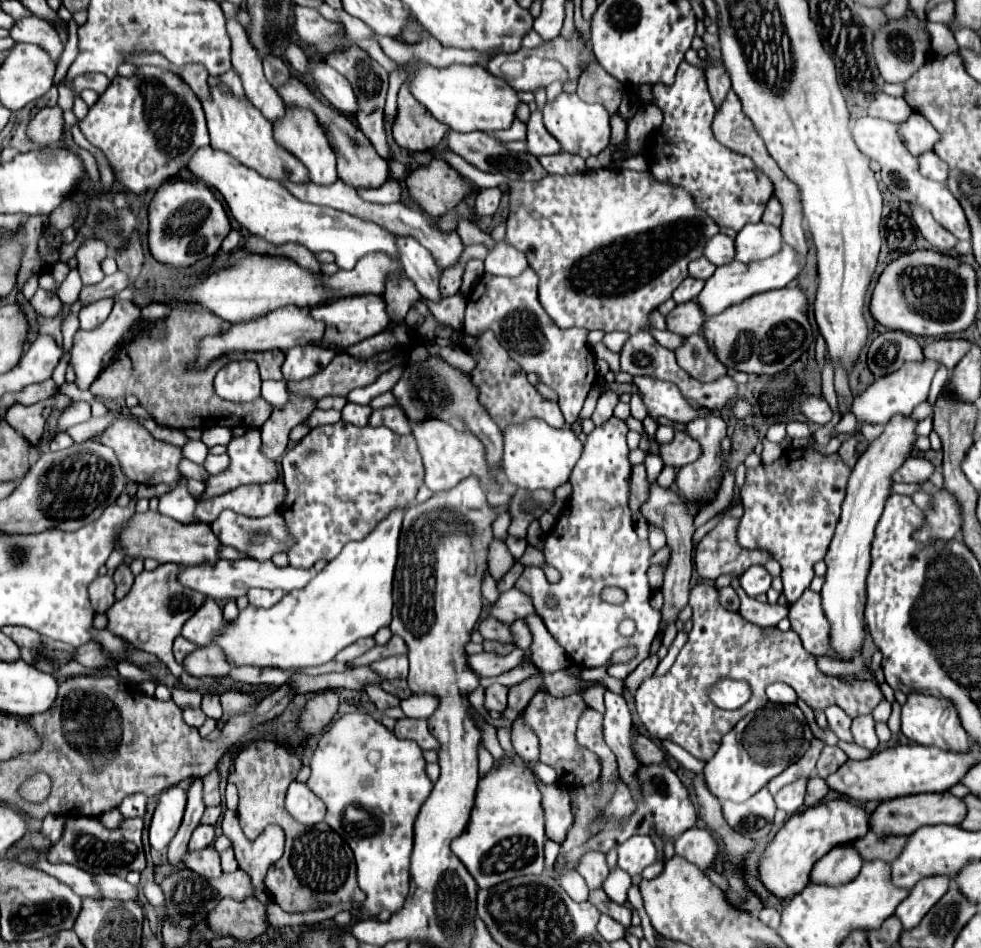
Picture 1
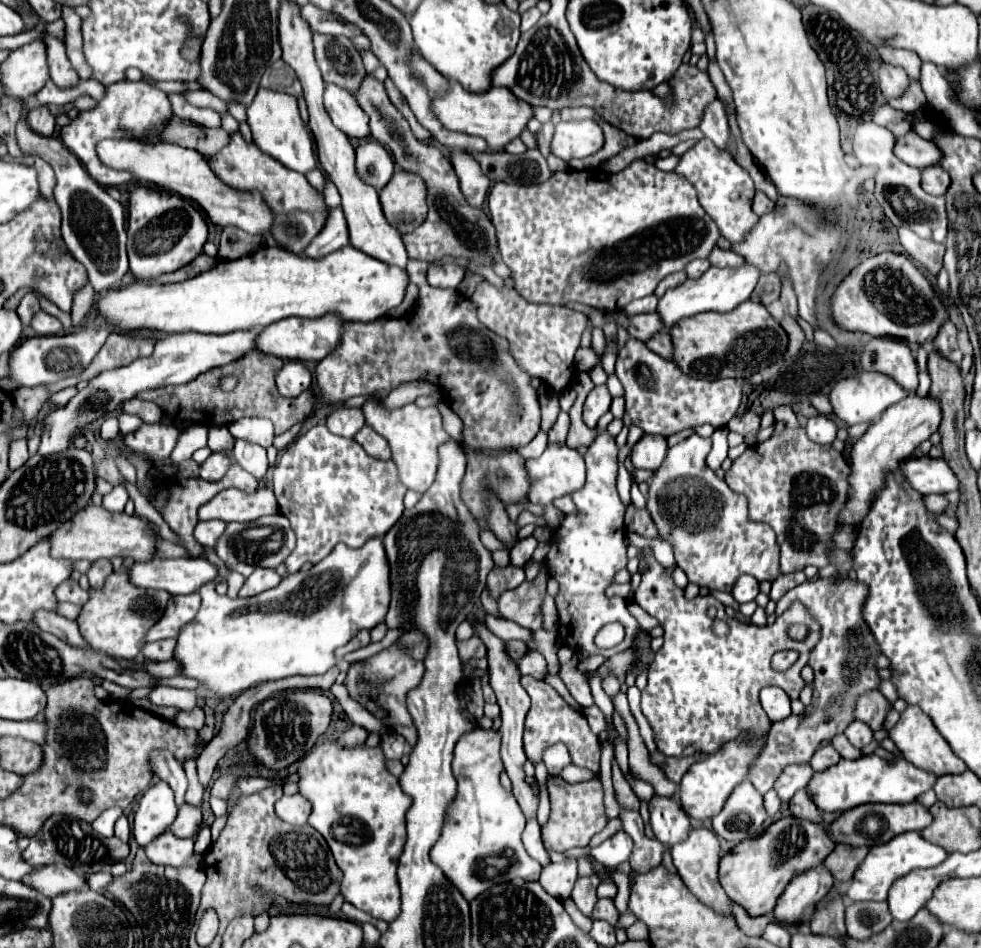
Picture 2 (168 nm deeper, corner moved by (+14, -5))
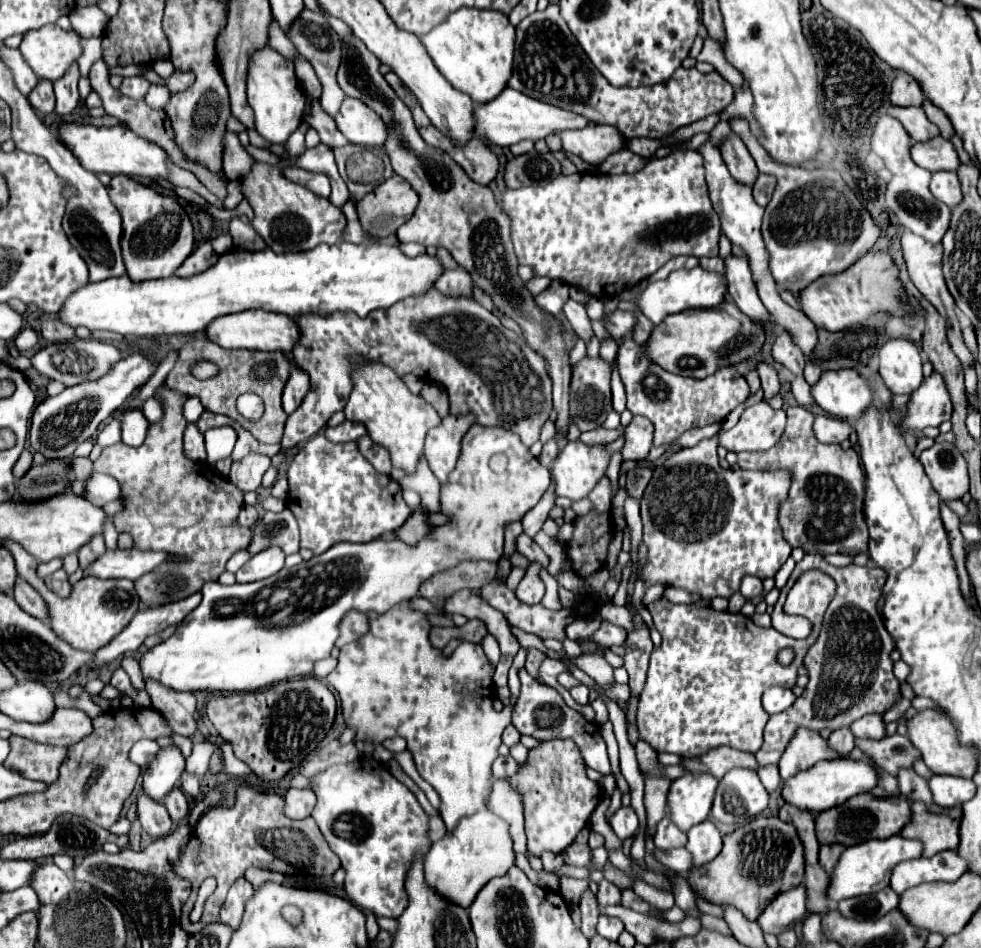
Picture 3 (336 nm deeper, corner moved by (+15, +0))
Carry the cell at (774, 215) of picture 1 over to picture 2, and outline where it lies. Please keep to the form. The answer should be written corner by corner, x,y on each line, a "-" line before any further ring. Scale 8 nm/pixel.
757,192
757,194
755,194
753,210
755,210
759,216
763,216
763,214
771,212
771,210
773,210
773,206
775,206
775,202
773,202
767,194
763,194
763,192

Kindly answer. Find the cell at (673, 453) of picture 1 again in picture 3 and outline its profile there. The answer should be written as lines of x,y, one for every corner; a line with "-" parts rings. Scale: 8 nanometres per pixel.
634,417
624,429
626,443
622,447
622,457
632,461
642,461
648,457
654,439
654,425
646,417

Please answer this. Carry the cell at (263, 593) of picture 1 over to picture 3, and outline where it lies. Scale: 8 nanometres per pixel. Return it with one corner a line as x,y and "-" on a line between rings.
270,547
260,551
258,555
254,555
238,573
236,573
236,581
238,583
252,583
252,581
260,581
266,577
276,575
280,569
284,567
284,553
278,547

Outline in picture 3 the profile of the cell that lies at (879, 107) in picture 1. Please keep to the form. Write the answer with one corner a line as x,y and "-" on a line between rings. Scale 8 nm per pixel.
890,107
888,115
898,119
906,133
916,141
928,141
940,135
940,129
926,117
922,107

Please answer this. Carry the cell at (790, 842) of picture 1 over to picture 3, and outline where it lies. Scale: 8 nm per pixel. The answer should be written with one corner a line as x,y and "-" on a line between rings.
756,817
724,837
722,853
700,869
692,869
688,881
708,901
732,903
750,921
782,891
804,881
804,845
796,827
780,817

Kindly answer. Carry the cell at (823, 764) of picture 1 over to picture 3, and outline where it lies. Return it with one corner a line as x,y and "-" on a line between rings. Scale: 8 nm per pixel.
836,729
828,739
830,749
834,749
838,755
848,755
854,749
854,735
850,729

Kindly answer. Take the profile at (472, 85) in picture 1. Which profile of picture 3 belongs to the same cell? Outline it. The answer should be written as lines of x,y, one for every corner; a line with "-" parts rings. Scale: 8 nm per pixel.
506,87
496,99
482,103
474,109
474,133
478,137
482,137
488,145
498,145
498,147
508,147
522,139
538,141
538,139
544,139
546,135
550,135
554,129
560,129
560,131
582,129
584,125
588,125
588,119
580,117
578,113
568,113
568,111
552,107
548,103
528,99
524,93
516,93
510,87

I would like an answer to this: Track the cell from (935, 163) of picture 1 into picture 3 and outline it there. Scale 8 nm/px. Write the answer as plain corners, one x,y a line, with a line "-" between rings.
936,171
930,179
930,191
936,199
944,201
948,207
960,201
960,181
954,171

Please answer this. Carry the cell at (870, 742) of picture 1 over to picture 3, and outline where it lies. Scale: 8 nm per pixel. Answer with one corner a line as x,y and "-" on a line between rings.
868,715
868,717
860,717
858,721
854,721
850,725
850,731
856,737
864,737
864,739
882,739
884,737
884,721
880,721
880,715

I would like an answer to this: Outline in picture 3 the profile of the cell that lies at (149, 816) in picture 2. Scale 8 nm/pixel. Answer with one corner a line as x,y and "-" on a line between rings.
178,747
160,749
156,761
148,765
142,781
142,791
152,799
162,803
164,797
176,787
184,771
184,757

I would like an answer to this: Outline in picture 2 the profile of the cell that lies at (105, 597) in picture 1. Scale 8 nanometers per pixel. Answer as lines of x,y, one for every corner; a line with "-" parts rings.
65,580
65,582
61,582
61,586
57,590
57,600
65,600
65,602
73,602
77,606
83,606
89,600
89,592
83,590
77,582

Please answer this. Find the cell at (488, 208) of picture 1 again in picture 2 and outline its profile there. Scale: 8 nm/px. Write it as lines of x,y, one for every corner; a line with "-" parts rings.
453,150
451,164
455,168
455,174
459,176
459,184
467,202
471,206
483,206
491,182
489,178
485,178
485,174
481,174
481,166
477,166
473,154
465,150

